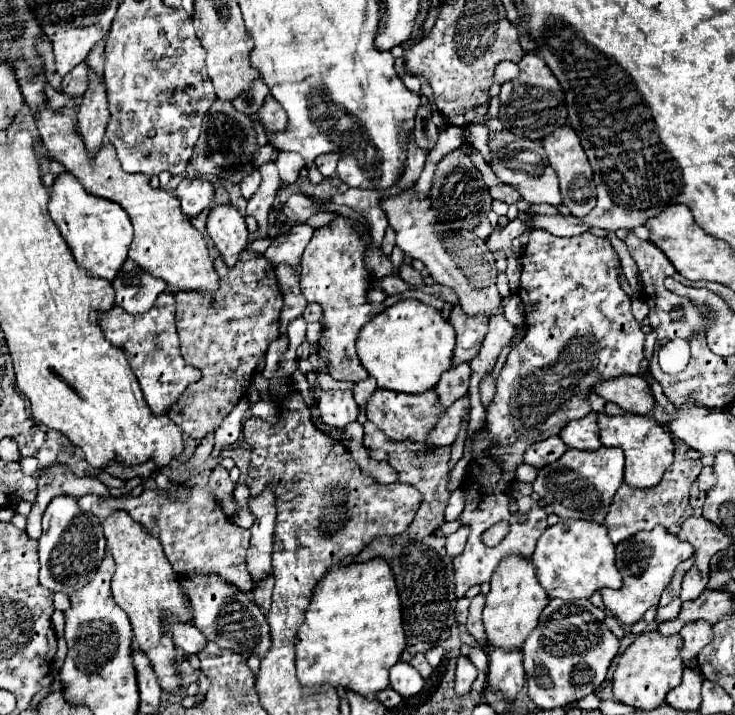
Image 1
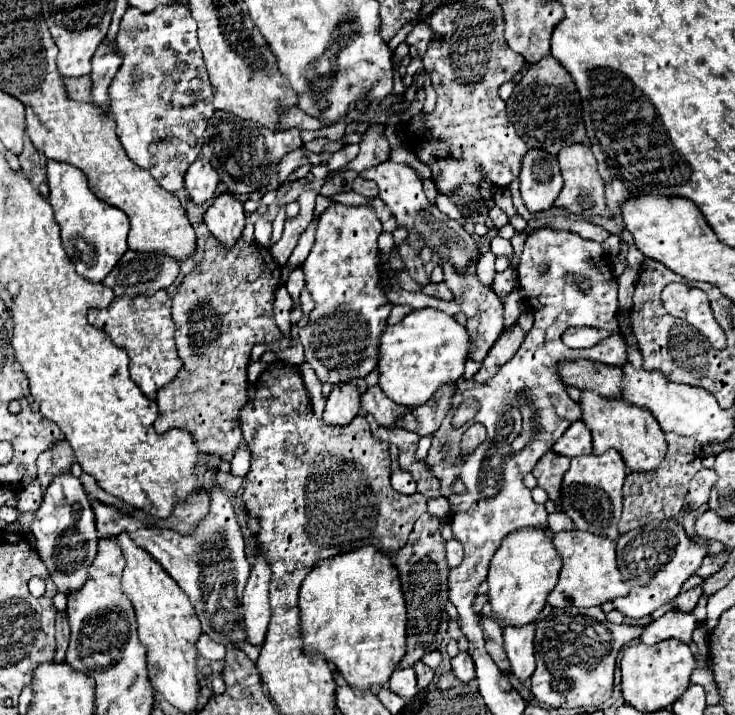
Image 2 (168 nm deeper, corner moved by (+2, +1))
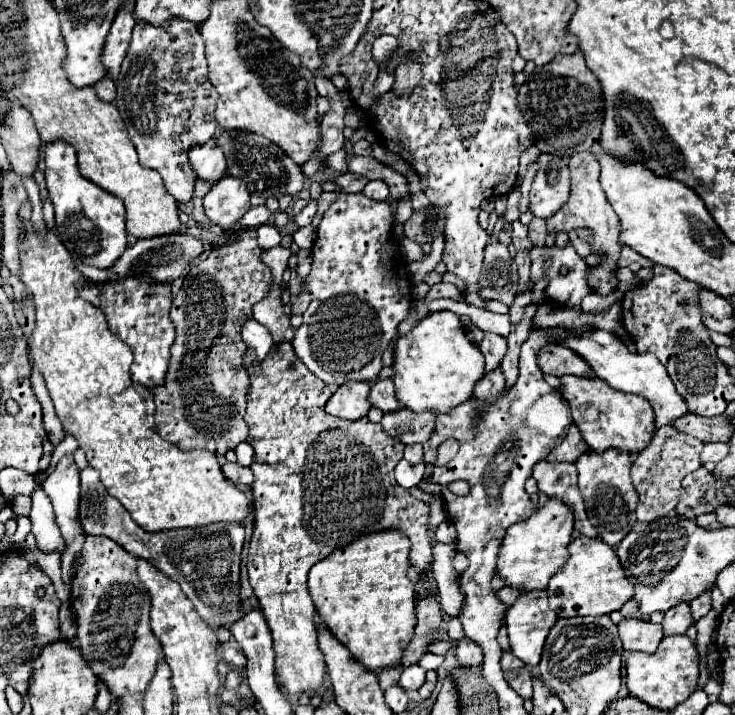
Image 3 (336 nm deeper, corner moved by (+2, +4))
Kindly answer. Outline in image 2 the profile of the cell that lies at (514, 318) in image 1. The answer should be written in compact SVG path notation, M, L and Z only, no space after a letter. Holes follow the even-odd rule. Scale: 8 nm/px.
M515 324L515 328L505 328L503 336L499 336L499 340L491 346L491 352L485 356L479 372L473 376L475 382L487 382L489 378L493 378L497 374L497 370L509 362L515 354L515 350L521 346L523 342L523 330Z

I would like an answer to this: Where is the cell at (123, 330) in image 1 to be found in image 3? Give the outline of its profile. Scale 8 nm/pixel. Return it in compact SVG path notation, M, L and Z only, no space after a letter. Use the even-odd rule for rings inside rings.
M125 277L117 283L93 283L89 287L83 287L79 291L79 297L95 303L105 313L109 329L133 349L135 361L131 365L131 377L149 389L163 385L169 363L169 347L175 339L175 325L169 317L173 303L171 285L155 283L151 277Z

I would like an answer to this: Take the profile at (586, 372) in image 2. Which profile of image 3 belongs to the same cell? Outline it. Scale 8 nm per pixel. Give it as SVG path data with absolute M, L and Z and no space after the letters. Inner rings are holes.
M547 345L537 353L537 363L543 373L547 375L579 375L579 377L589 377L591 369L589 365L577 357L569 347L565 345Z

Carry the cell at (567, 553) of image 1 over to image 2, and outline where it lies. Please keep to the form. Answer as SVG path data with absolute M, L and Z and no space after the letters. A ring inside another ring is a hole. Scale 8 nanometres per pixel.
M563 530L553 536L555 550L559 552L563 566L559 572L559 580L551 594L547 596L549 606L567 608L567 606L599 606L605 600L613 600L619 596L627 596L627 586L621 580L617 560L615 560L615 542L605 536L595 536L591 532L581 530Z

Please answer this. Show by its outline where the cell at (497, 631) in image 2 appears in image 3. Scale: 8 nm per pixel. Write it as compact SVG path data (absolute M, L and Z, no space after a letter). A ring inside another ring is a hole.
M503 653L501 667L503 667L505 681L509 683L509 687L515 693L519 693L523 699L531 699L533 697L533 687L531 687L529 667L523 665L523 661L519 661L513 653Z

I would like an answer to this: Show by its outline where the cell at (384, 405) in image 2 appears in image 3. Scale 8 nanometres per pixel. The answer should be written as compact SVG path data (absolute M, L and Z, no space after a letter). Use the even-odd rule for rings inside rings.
M391 379L377 381L377 383L371 387L369 401L371 401L373 407L379 407L383 413L399 409L399 401L397 401L397 397L395 397L395 385L393 385L393 381L391 381Z

